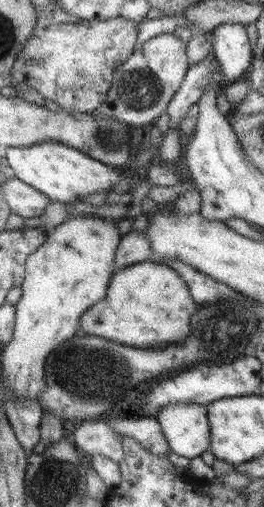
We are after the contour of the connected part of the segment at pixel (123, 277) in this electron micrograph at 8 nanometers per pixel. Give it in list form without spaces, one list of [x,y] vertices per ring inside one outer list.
[[[148,259],[139,264],[132,264],[116,269],[109,279],[106,295],[100,298],[80,315],[79,332],[104,339],[118,341],[132,347],[154,348],[160,345],[172,345],[188,333],[188,320],[190,315],[196,311],[198,305],[188,293],[188,286],[181,281],[180,276],[164,263]]]

